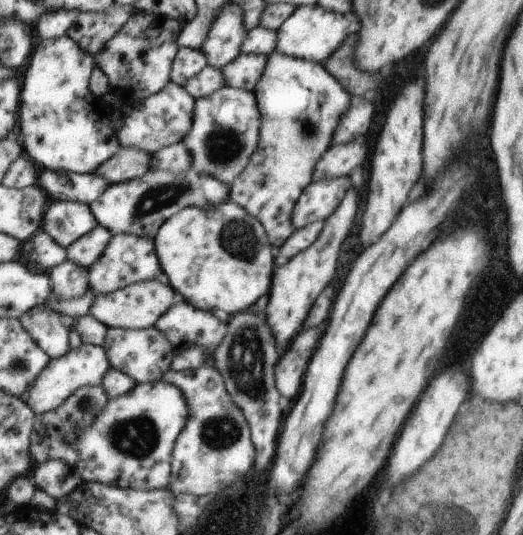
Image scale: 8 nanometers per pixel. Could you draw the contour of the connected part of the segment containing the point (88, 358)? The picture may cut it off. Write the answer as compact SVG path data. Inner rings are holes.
M83 344L80 348L70 350L65 356L58 359L50 359L48 366L40 372L40 376L26 388L26 392L20 396L36 414L58 410L60 404L64 404L74 392L84 386L103 385L104 376L108 374L111 365L103 346Z

